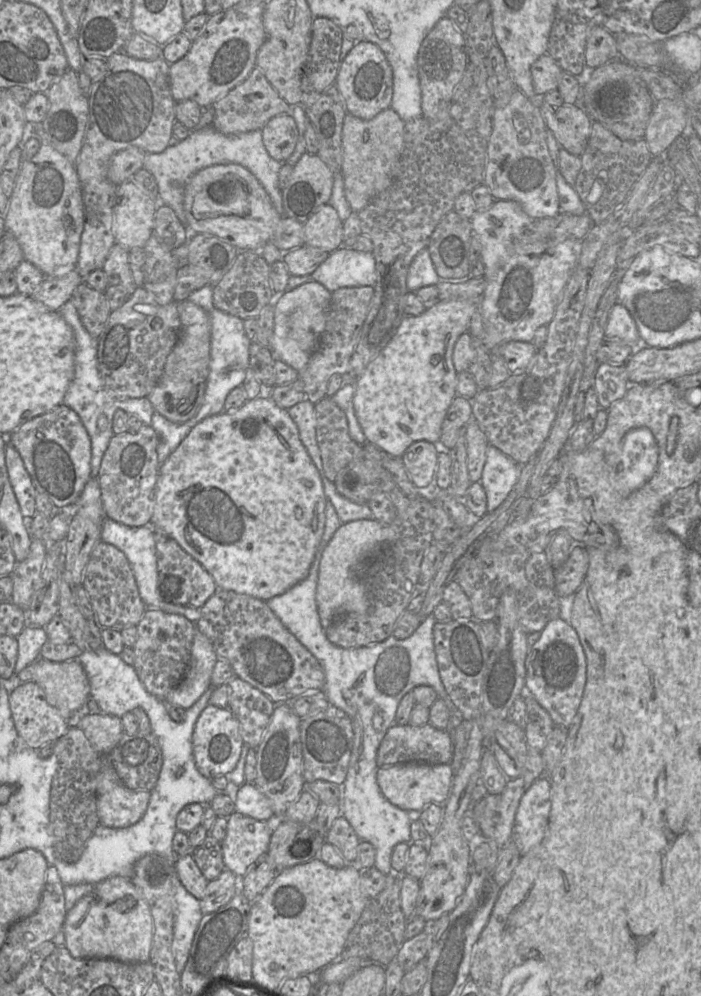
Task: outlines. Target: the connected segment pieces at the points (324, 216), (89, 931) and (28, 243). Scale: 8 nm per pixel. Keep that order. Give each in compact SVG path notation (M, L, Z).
M329 203L320 206L304 223L305 244L335 251L343 245L343 223Z
M111 876L95 884L91 893L83 896L66 913L63 931L65 947L77 959L114 959L128 964L148 962L153 940L153 918L148 903L131 879Z
M42 143L31 159L22 161L3 218L5 229L16 238L23 252L23 258L36 266L45 277L75 268L84 228L84 204L75 165L50 144Z

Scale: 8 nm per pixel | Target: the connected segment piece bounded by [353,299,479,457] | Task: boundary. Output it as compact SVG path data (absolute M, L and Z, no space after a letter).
M438 300L428 304L422 314L406 315L403 318L386 347L368 364L362 376L355 382L354 410L368 443L394 457L402 457L413 442L439 442L443 420L457 395L457 372L452 357L454 346L459 336L469 331L472 315L478 305L479 300Z

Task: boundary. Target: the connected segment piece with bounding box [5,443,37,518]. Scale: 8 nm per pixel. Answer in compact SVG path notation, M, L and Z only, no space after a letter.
M9 443L5 447L5 465L9 482L24 518L36 514L36 489L18 451Z

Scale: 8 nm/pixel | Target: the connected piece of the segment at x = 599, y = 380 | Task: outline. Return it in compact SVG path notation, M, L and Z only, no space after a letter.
M600 363L592 382L600 408L604 409L623 398L630 385L625 364Z

